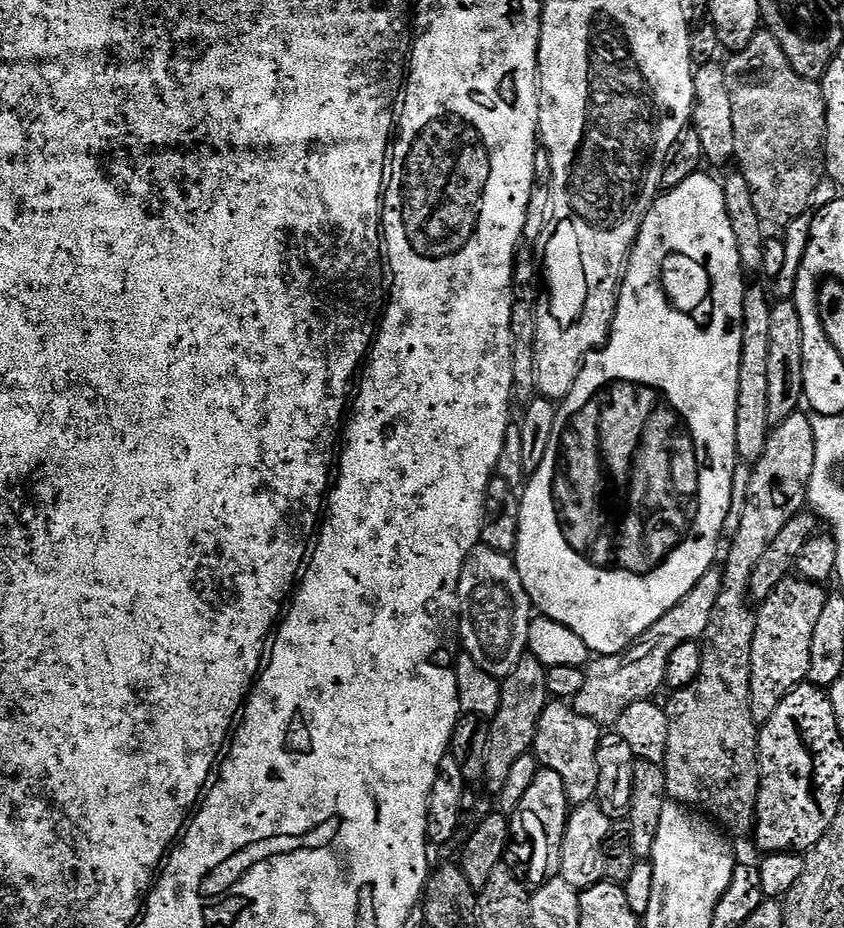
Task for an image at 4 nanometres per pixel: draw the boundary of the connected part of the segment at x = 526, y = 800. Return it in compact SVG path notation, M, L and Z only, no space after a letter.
M541 767L510 818L509 845L505 861L511 871L526 884L537 888L560 870L561 844L570 813L562 778L554 770Z

